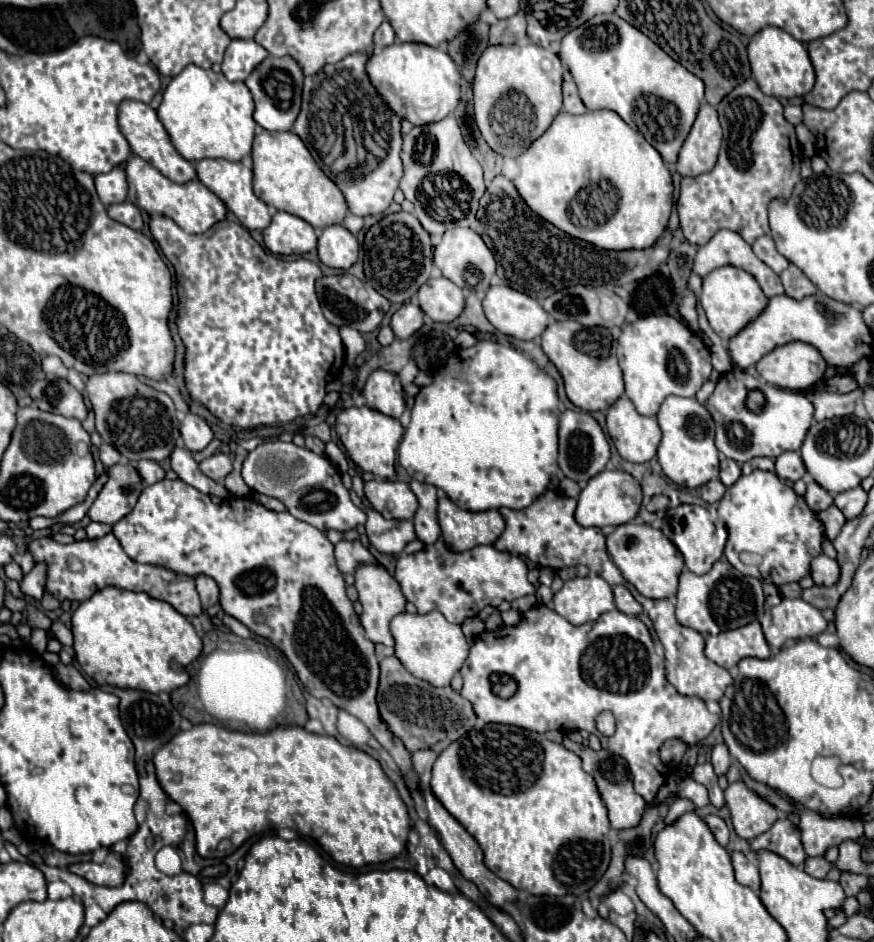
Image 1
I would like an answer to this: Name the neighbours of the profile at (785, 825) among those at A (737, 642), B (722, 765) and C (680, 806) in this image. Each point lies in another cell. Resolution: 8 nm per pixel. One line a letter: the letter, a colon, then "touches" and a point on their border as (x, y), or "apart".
A: apart
B: apart
C: apart

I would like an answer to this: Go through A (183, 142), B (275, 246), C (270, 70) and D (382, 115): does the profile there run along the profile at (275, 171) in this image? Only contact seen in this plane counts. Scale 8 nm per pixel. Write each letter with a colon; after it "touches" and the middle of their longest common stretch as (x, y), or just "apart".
A: touches (252, 143)
B: touches (299, 217)
C: touches (275, 131)
D: touches (321, 169)

